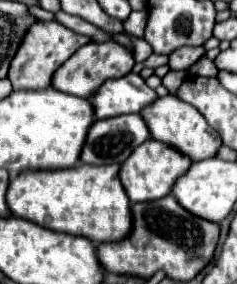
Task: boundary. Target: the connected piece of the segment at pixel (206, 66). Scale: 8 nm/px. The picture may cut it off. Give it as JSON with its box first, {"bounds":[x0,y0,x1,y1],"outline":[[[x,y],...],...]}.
{"bounds":[188,58,218,76],"outline":[[[204,58],[202,62],[194,64],[190,70],[188,70],[190,76],[216,76],[218,74],[218,68],[214,66],[214,62],[210,62],[208,58]]]}

